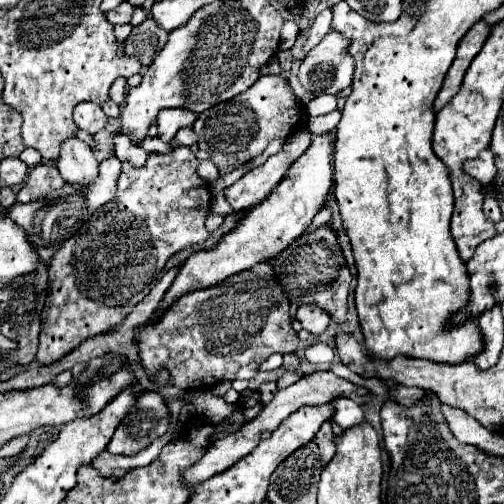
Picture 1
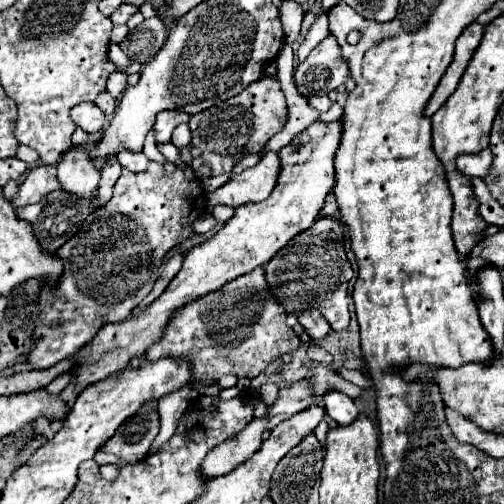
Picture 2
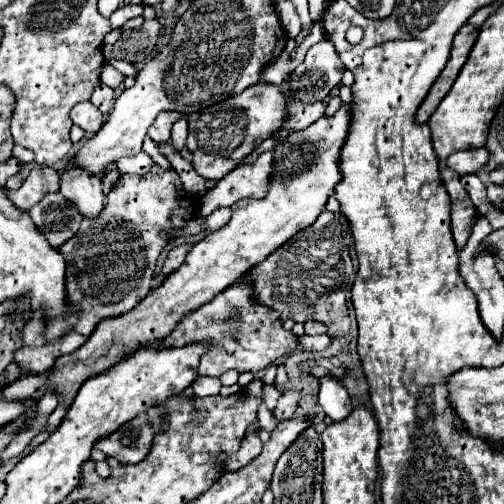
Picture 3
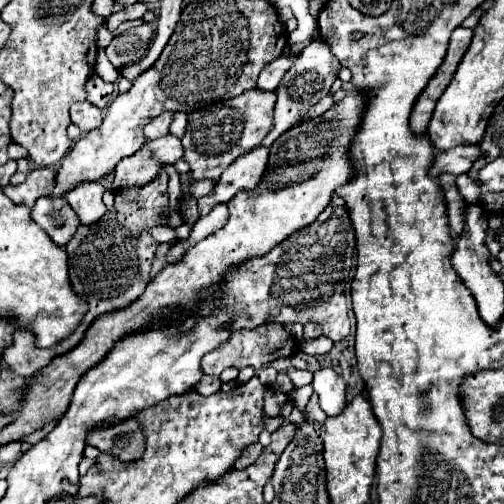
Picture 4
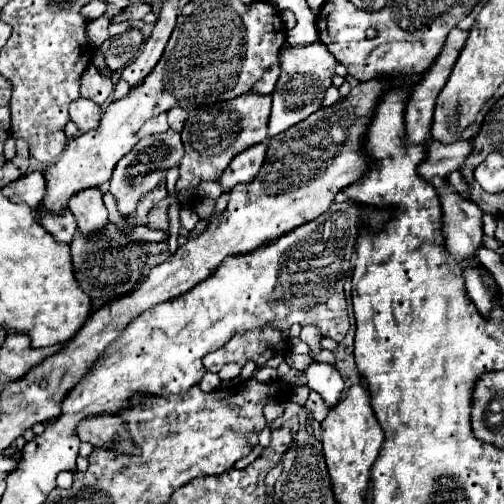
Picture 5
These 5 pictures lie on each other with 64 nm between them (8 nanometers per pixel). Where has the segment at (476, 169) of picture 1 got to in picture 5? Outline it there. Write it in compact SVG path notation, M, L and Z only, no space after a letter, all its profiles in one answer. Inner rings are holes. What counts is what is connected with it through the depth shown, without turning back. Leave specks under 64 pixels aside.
M458 140L456 144L438 144L432 142L428 150L428 158L420 164L418 172L424 180L432 180L434 176L448 176L454 170L464 166L466 156L472 154L472 142Z

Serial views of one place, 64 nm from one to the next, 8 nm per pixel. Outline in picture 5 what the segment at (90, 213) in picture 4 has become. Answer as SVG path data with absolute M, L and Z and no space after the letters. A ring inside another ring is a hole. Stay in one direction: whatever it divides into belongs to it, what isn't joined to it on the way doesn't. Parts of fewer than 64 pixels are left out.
M86 188L84 192L78 192L68 202L68 208L78 220L78 230L82 234L90 234L94 230L100 230L108 222L108 210L102 202L100 188Z

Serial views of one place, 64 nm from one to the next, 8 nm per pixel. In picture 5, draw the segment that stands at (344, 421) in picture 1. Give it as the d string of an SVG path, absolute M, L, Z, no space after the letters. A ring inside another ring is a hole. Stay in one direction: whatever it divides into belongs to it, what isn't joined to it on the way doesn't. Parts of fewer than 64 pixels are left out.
M312 362L306 368L306 376L308 376L308 386L322 396L326 408L328 410L336 408L336 404L340 402L342 390L344 390L344 380L340 372L336 370L336 366Z

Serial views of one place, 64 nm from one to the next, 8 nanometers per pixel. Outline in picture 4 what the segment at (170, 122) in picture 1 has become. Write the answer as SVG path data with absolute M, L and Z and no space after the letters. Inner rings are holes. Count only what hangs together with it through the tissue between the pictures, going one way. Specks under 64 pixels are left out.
M160 114L158 118L154 118L146 128L144 128L144 134L148 140L156 140L160 136L166 136L168 134L168 128L170 128L170 122L172 122L172 114Z

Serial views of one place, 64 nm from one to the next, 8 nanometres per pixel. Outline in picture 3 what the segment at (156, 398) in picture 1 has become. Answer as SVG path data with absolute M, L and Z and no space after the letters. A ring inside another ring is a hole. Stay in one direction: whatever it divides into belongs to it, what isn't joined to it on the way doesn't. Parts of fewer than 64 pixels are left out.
M142 412L134 420L128 420L114 434L96 442L96 448L106 456L116 458L122 464L136 464L144 460L148 448L152 446L154 428L148 420L148 414Z

